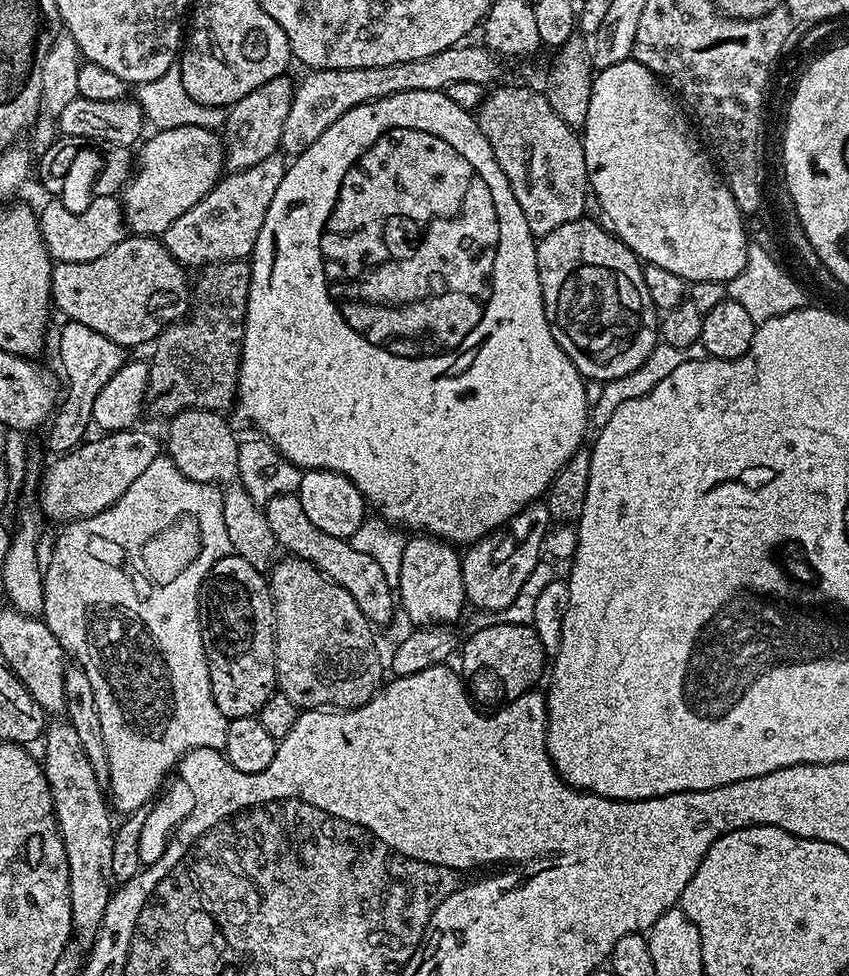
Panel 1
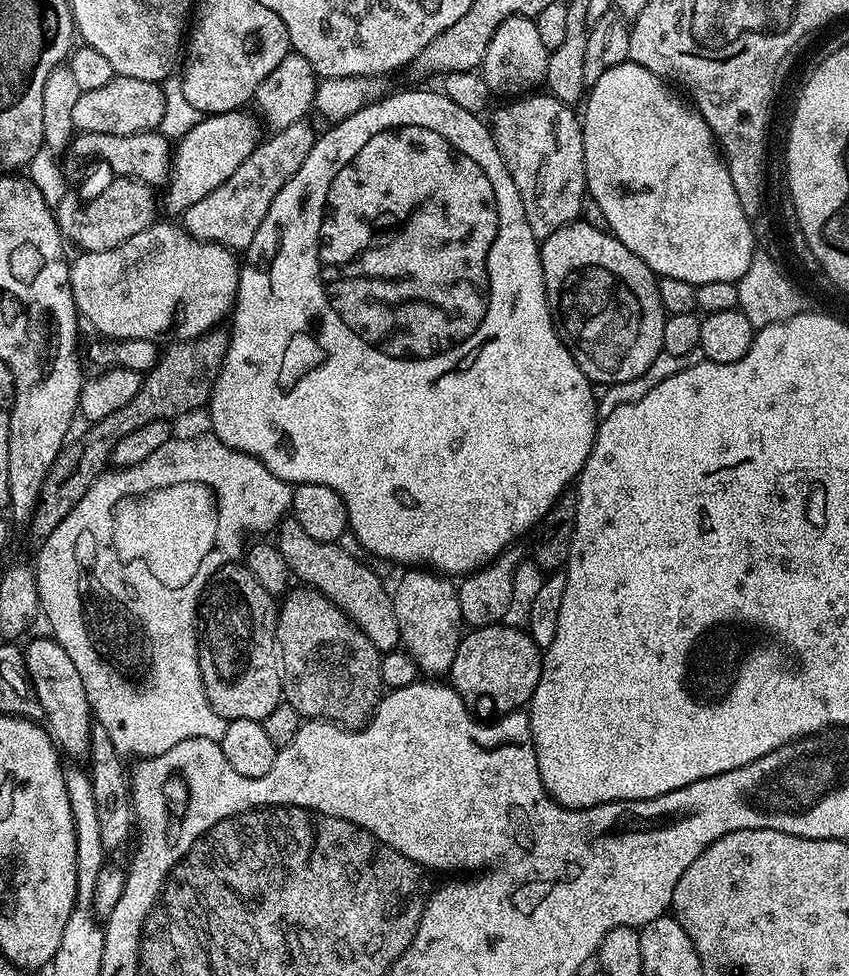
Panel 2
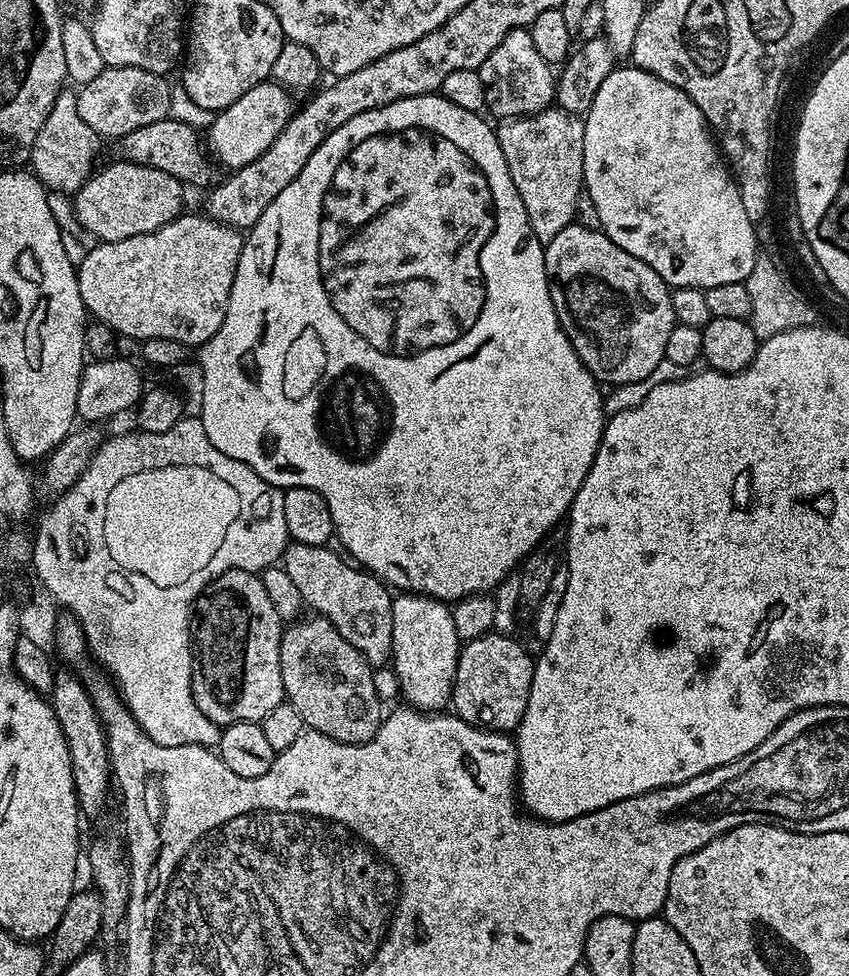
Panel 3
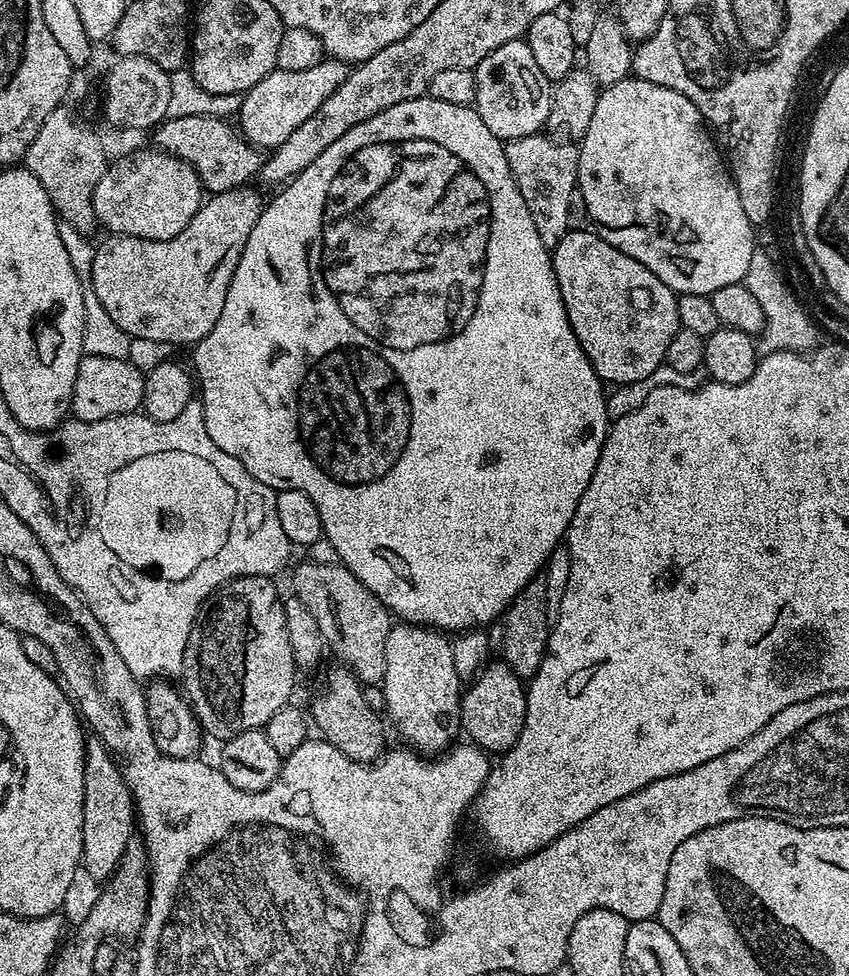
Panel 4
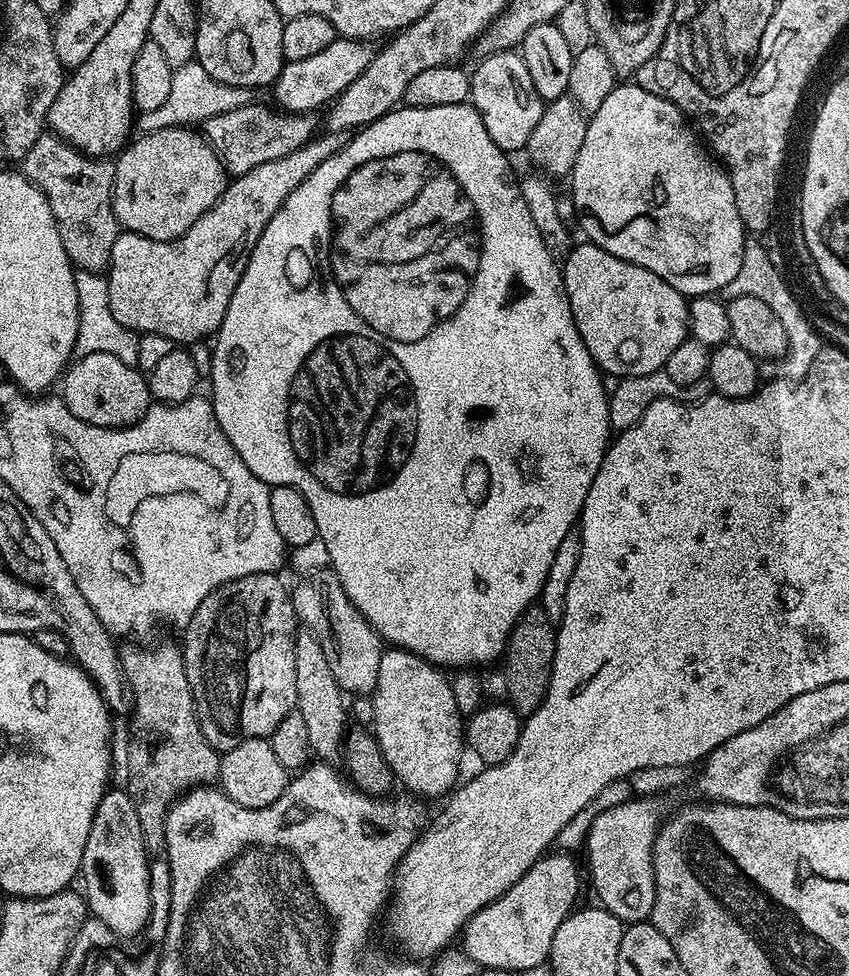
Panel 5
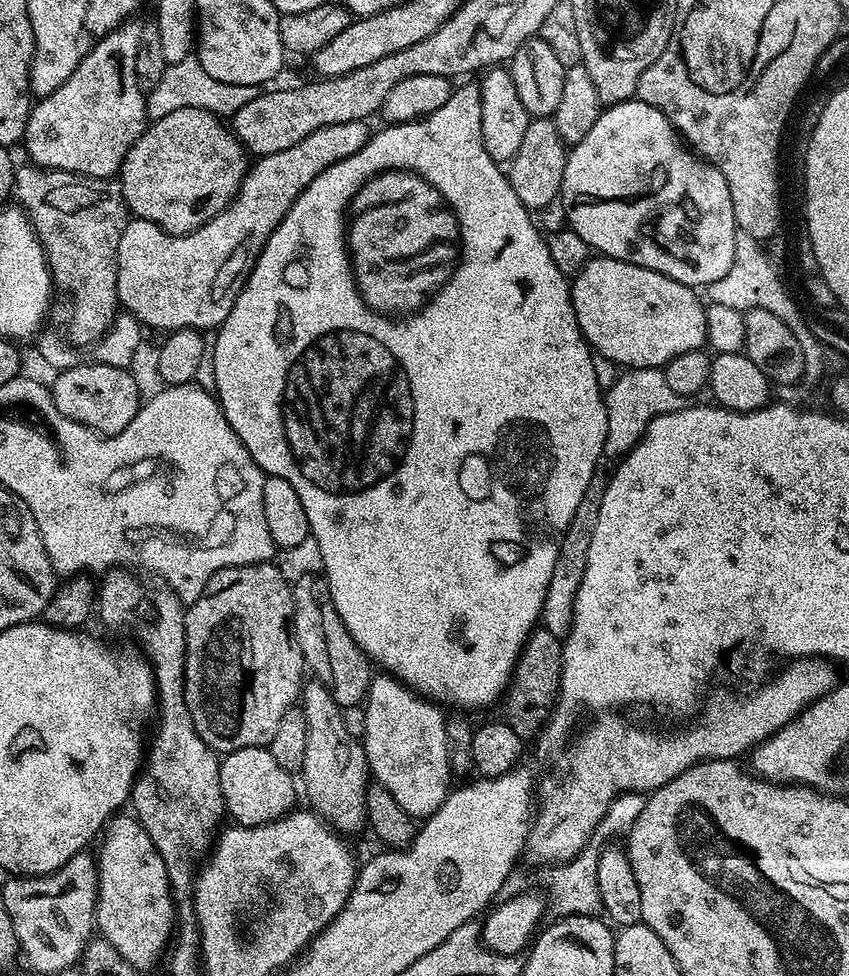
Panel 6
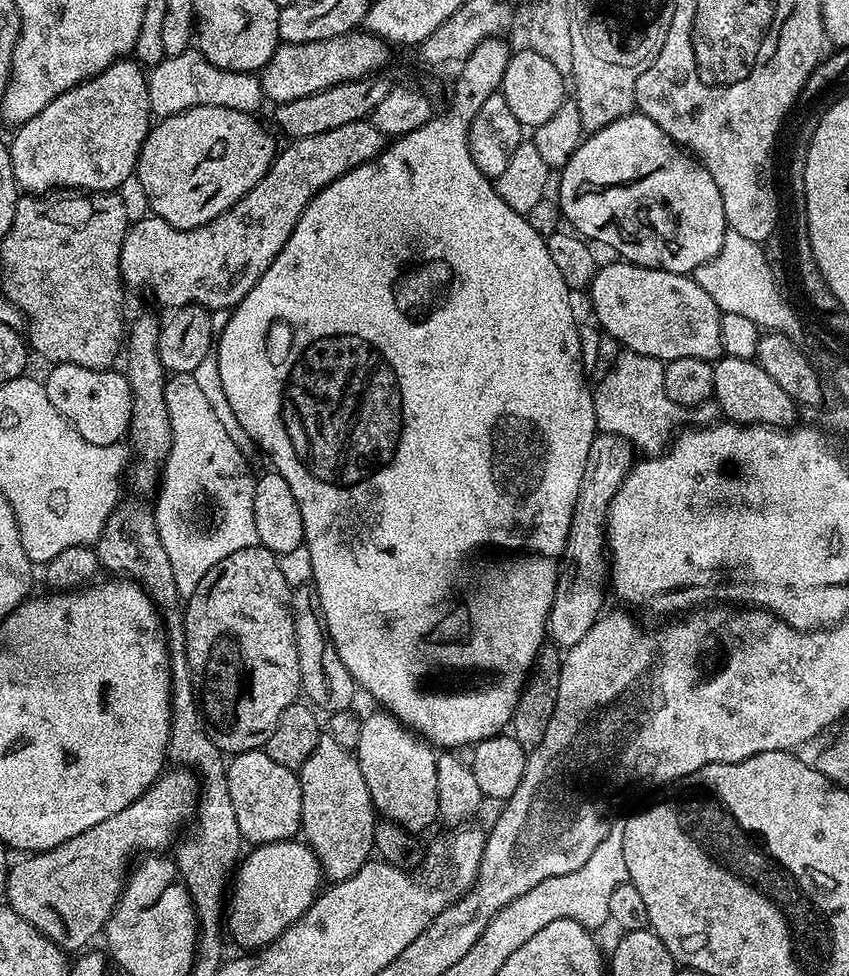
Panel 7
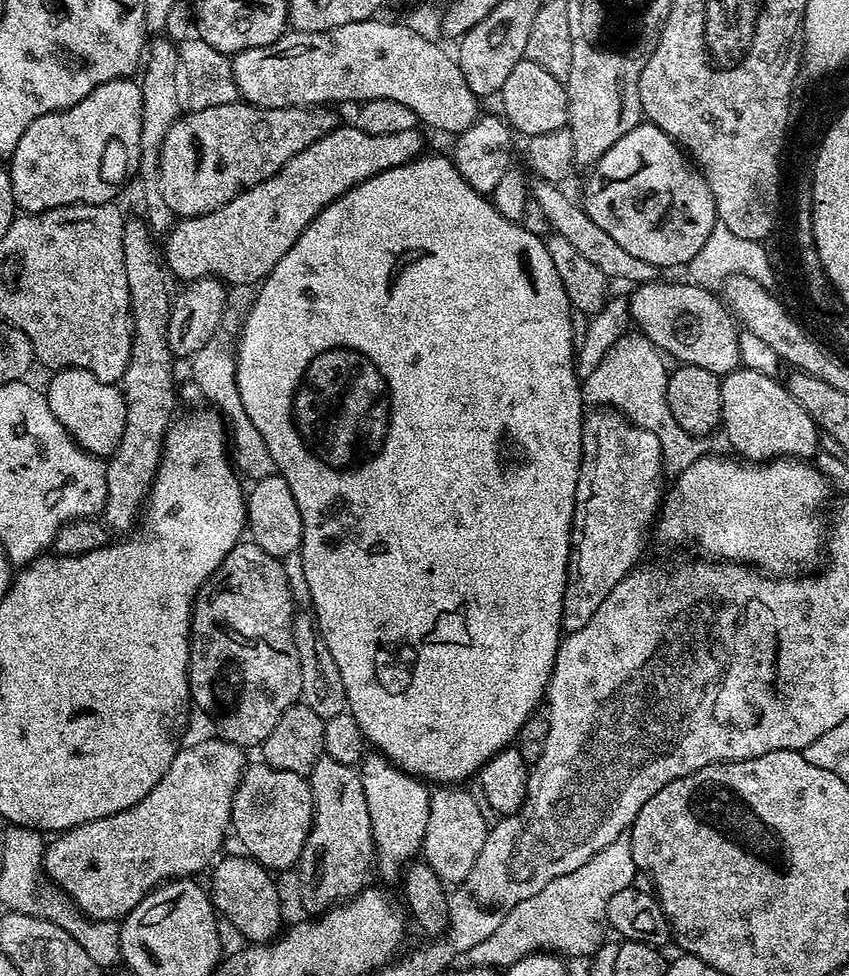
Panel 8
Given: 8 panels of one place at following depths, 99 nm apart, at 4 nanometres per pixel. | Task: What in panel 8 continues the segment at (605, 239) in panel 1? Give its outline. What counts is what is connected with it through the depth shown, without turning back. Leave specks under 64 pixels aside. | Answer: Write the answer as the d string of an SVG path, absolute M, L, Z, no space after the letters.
M657 278L651 284L635 285L630 292L631 323L657 350L672 355L676 362L702 366L702 370L723 378L740 364L737 321L715 291L683 283L667 284Z

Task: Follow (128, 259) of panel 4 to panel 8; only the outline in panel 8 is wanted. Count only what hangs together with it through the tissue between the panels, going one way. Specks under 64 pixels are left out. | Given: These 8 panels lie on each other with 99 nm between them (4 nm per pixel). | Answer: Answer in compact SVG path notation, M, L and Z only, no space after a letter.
M338 126L330 134L318 138L302 154L294 154L286 166L282 166L271 176L262 182L258 182L252 188L238 194L230 202L226 202L218 210L207 212L201 216L180 218L173 223L167 233L168 241L162 244L162 256L166 261L166 268L180 282L197 280L203 276L215 276L224 281L225 285L252 284L256 286L263 281L265 276L274 270L274 266L298 242L302 230L310 226L310 222L322 211L327 204L337 200L342 194L346 194L354 186L390 170L394 166L400 166L425 151L424 140L420 137L419 127L410 130L401 130L399 134L366 134L355 126Z

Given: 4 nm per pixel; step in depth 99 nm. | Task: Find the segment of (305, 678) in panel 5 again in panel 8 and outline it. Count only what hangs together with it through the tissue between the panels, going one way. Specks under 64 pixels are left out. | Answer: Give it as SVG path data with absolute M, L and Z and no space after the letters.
M325 755L314 766L311 776L307 777L312 787L312 829L306 838L306 846L300 855L300 904L308 914L323 914L337 904L363 892L369 883L368 875L374 872L374 845L370 810L366 810L366 794L362 790L360 773L351 763L343 764Z

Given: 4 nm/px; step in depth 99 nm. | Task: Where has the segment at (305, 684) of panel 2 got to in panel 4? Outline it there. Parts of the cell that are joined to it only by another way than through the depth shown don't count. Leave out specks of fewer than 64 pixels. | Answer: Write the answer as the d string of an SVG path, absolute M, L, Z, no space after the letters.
M335 666L328 672L324 680L324 689L320 696L312 700L310 720L319 735L330 746L342 750L346 758L357 760L363 764L370 764L380 759L386 751L384 745L384 724L381 713L370 710L370 705L364 697L364 685L349 668Z

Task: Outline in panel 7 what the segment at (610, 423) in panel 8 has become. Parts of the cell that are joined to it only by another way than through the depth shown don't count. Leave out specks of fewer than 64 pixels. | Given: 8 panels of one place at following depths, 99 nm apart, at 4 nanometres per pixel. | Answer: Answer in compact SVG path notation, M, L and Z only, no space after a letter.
M597 434L594 438L590 446L590 455L586 457L578 502L574 502L574 514L570 518L564 554L560 557L556 573L554 602L548 615L547 639L561 650L578 646L578 642L582 642L590 626L594 626L594 622L600 619L605 611L604 588L606 592L606 577L610 572L606 563L608 507L633 463L634 449L621 436Z

